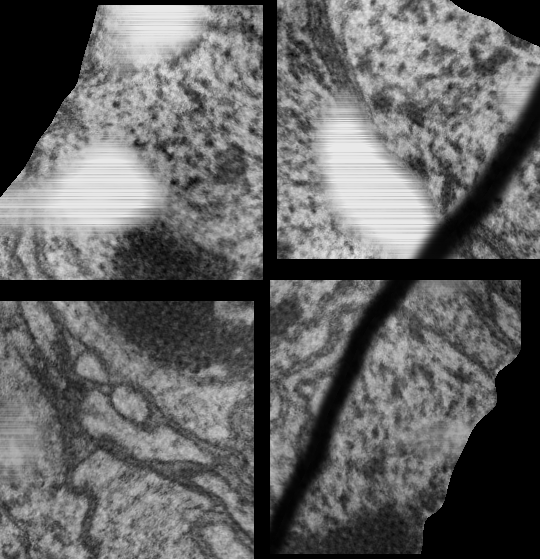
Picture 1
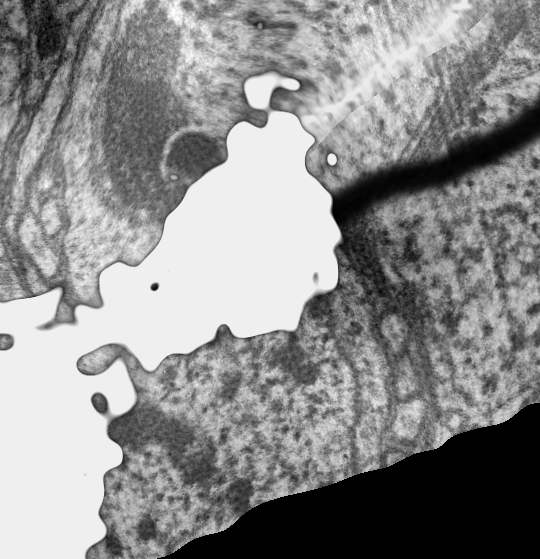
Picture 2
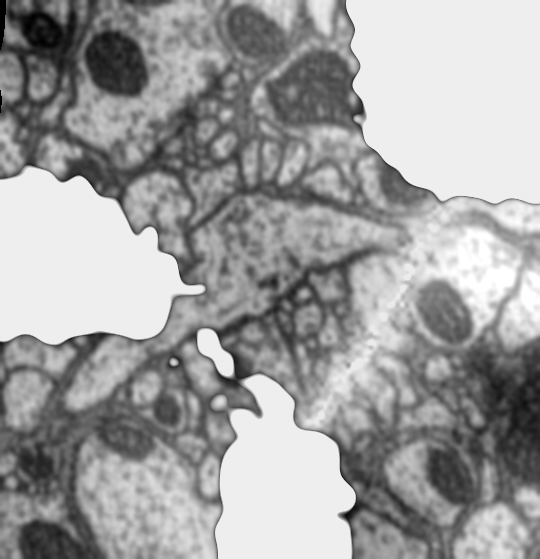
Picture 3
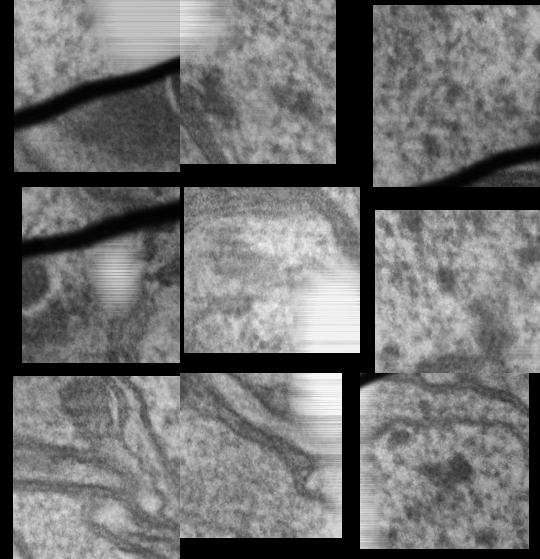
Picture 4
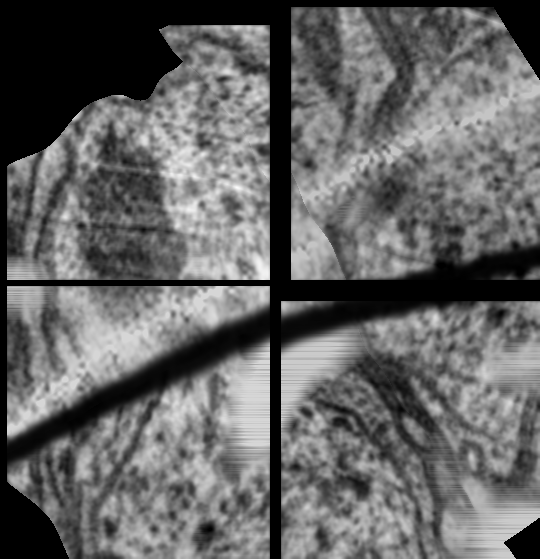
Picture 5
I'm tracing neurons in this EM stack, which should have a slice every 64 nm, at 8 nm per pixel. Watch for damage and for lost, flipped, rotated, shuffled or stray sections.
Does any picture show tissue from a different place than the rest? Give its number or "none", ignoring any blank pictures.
3

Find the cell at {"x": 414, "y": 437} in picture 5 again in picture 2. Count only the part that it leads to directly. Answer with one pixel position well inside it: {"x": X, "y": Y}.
{"x": 393, "y": 327}

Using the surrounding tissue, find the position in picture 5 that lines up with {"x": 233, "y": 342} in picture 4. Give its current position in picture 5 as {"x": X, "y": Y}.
{"x": 210, "y": 74}

